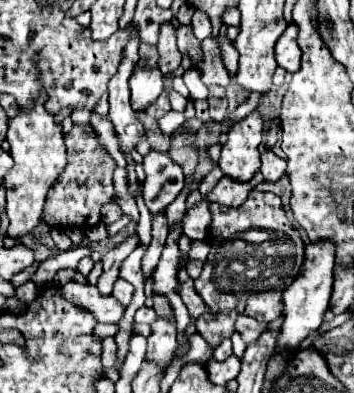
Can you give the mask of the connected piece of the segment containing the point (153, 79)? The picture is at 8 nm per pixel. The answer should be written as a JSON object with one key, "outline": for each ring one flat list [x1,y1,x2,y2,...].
{"outline":[[135,64,131,80,131,108,135,114,145,112,147,104,151,104,163,92,163,76,159,68,143,68]]}

